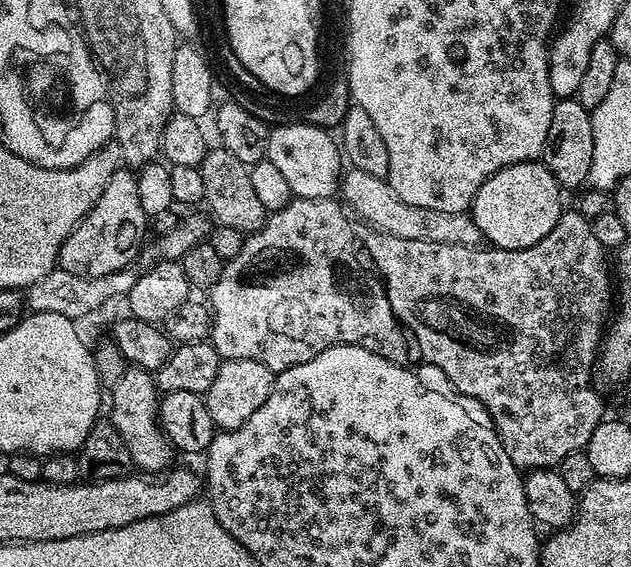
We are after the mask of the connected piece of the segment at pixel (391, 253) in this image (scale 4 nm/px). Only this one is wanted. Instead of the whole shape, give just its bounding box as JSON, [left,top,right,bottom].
[207,197,615,472]

